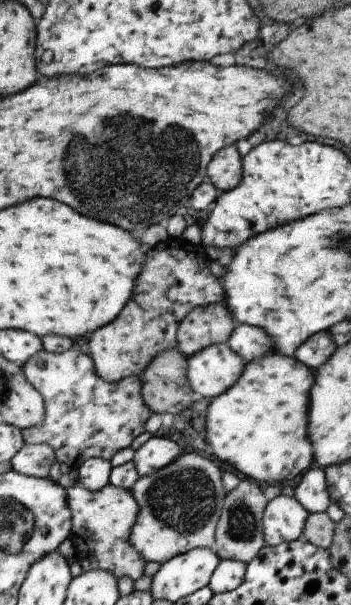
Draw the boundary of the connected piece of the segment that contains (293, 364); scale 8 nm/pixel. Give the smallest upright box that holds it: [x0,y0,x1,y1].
[203,352,313,486]

